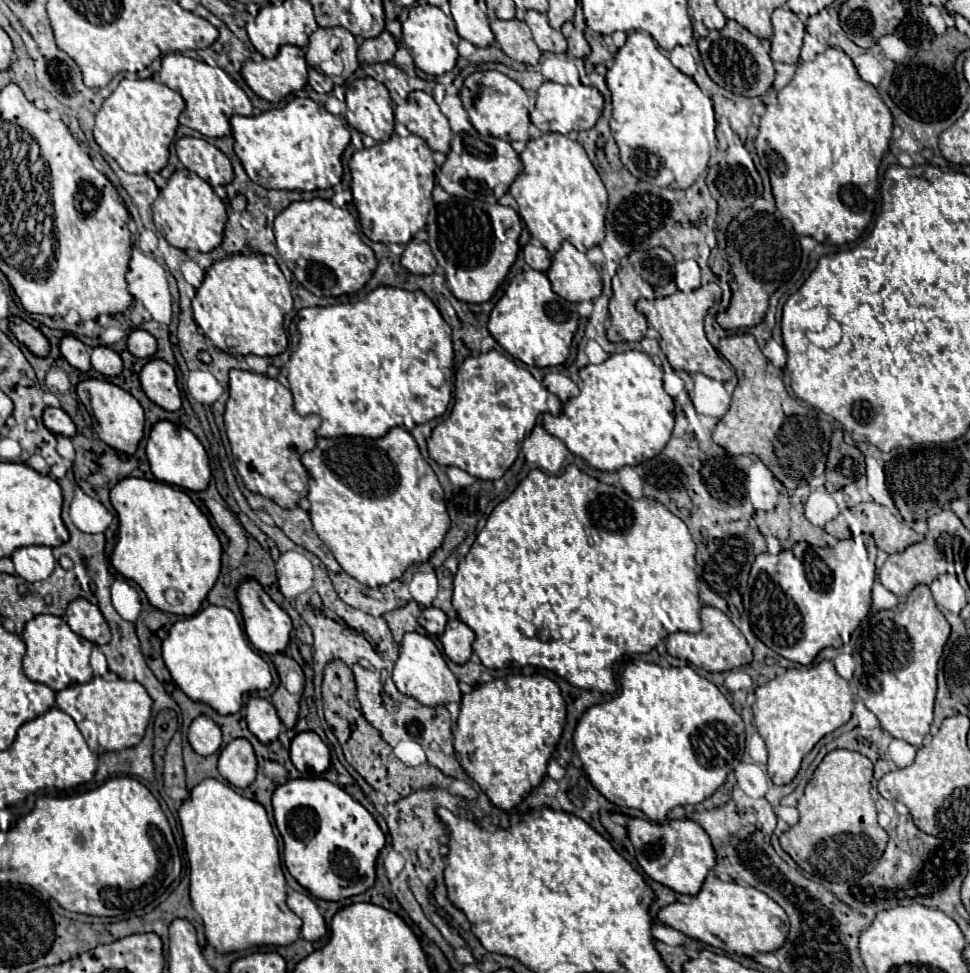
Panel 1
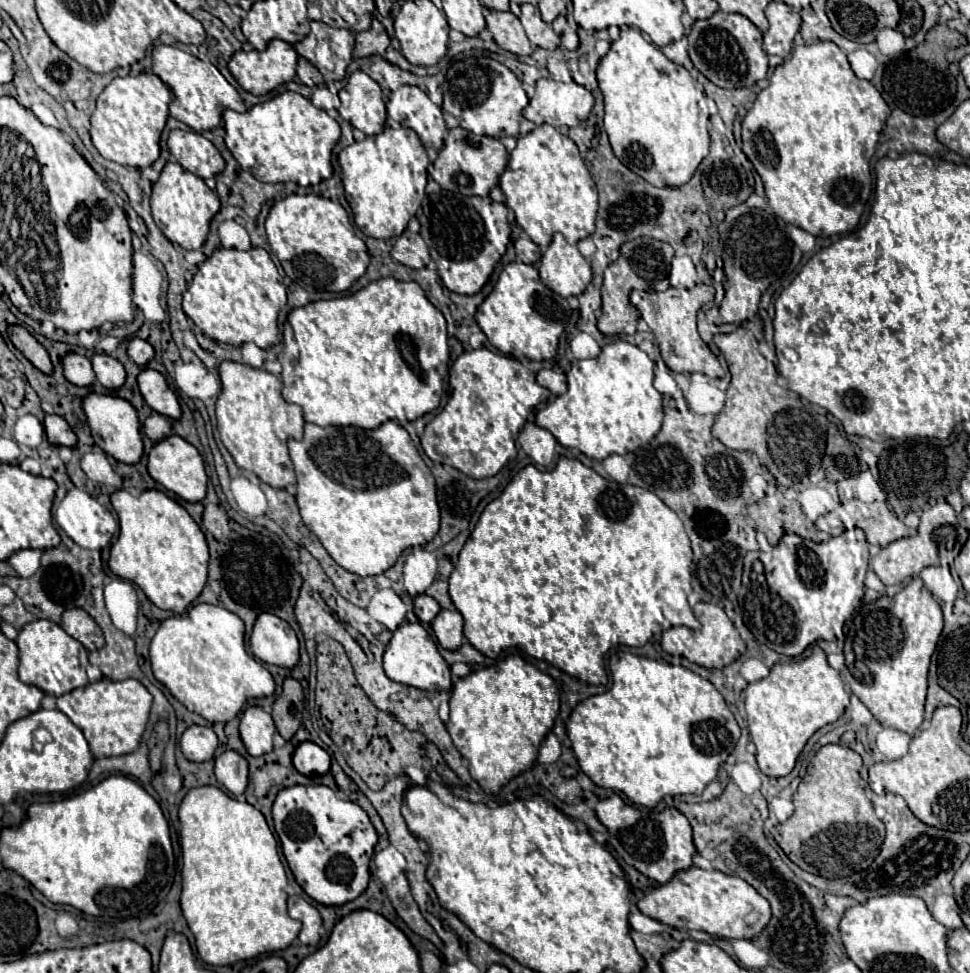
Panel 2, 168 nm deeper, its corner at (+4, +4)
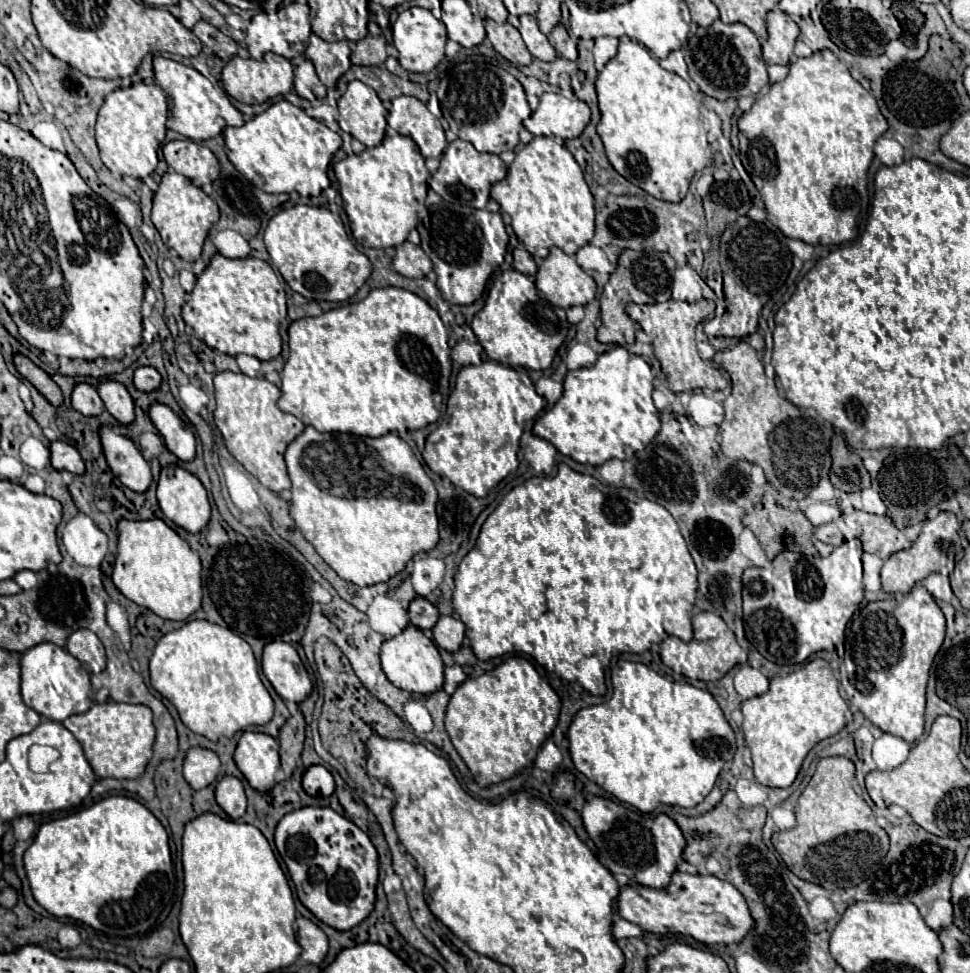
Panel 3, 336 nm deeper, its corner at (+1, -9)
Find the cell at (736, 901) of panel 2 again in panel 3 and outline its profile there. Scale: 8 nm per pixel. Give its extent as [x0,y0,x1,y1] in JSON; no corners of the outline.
[616,871,754,945]

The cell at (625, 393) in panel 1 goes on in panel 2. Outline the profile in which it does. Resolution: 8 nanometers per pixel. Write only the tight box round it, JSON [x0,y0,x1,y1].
[535,340,663,460]

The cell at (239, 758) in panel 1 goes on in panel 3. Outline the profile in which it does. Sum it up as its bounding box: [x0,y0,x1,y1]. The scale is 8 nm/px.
[216,777,246,821]

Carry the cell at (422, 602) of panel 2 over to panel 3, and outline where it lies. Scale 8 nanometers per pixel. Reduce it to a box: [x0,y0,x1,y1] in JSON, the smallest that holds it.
[408,597,438,631]

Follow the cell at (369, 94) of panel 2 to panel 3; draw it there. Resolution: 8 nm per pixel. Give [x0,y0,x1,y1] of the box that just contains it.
[338,81,386,147]

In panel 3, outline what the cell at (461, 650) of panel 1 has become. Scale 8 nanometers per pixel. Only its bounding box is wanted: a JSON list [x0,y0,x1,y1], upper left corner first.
[432,615,464,653]

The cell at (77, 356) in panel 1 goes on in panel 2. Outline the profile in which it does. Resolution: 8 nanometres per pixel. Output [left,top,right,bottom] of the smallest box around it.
[63,352,95,386]

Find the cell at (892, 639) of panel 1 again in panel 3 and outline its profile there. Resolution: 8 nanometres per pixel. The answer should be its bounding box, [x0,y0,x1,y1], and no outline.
[844,585,946,743]

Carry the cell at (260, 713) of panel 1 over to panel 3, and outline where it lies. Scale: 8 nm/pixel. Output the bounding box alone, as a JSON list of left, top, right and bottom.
[234,731,280,793]

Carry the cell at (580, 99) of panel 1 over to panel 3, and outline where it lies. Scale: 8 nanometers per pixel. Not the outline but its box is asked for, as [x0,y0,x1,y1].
[524,93,590,137]

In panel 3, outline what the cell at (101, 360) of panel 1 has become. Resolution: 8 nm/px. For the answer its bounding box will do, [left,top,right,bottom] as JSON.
[98,379,134,425]

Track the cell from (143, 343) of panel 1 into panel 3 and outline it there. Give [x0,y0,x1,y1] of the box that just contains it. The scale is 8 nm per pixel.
[134,367,162,393]

